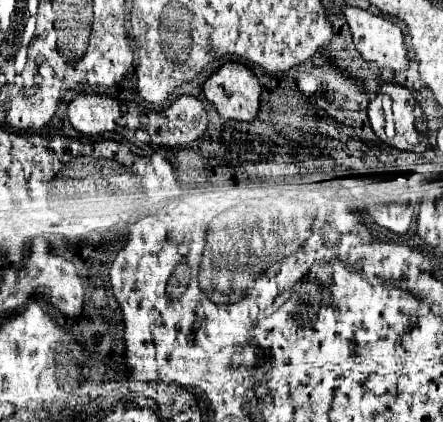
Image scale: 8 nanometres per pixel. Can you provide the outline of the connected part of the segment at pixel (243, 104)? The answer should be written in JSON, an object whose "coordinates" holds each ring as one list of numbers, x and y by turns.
{"coordinates":[[224,62,212,72,202,94,224,120,254,120,260,102,260,84,250,68,238,62]]}

